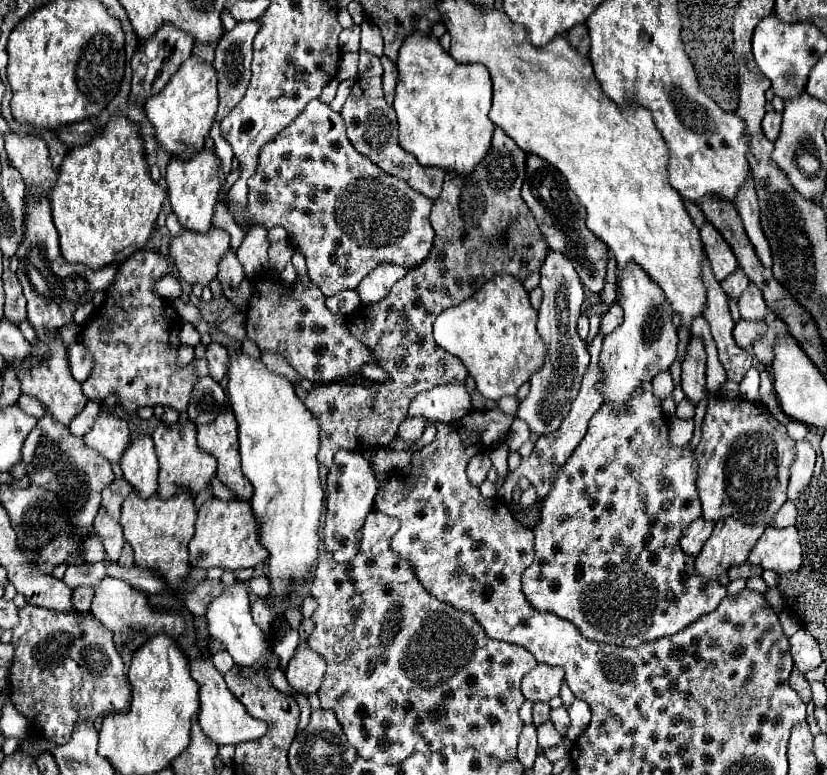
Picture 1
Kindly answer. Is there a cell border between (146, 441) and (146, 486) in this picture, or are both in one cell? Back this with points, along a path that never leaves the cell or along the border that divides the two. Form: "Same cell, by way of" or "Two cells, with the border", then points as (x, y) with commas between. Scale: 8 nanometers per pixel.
Same cell, by way of (149, 464)

